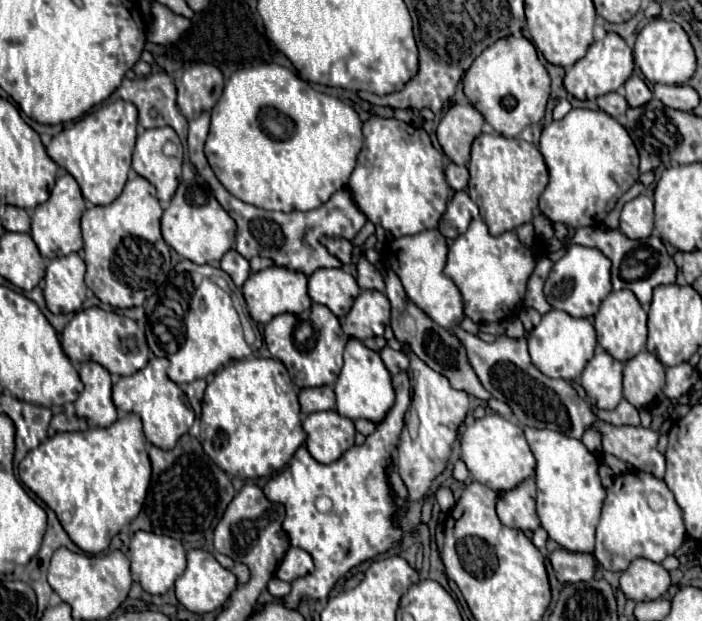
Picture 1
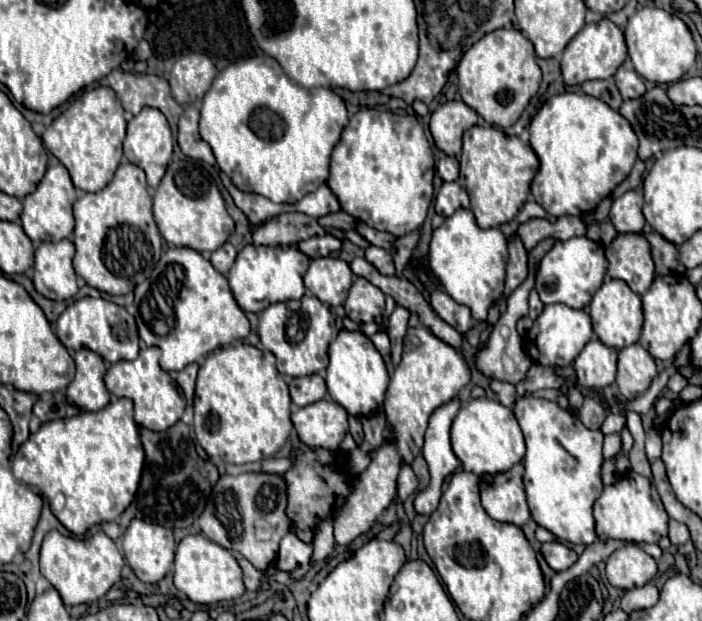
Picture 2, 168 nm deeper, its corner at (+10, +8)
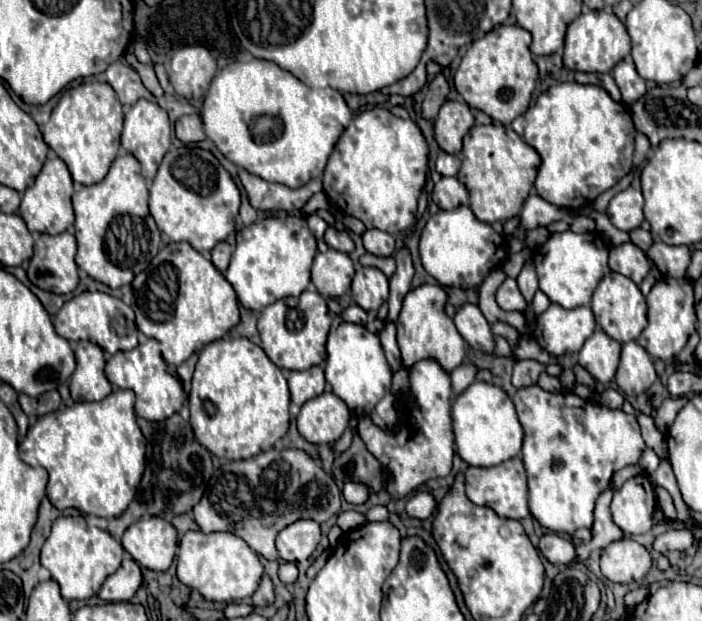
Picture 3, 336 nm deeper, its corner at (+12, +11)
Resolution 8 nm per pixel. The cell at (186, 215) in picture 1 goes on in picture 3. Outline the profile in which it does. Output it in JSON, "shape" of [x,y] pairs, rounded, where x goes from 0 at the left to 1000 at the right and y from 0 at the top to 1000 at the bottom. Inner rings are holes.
{"shape":[[[282,235],[242,238],[214,303],[214,345],[219,348],[228,374],[239,377],[248,390],[268,390],[282,406],[302,403],[333,374],[339,332],[342,309],[333,290],[305,248]]]}

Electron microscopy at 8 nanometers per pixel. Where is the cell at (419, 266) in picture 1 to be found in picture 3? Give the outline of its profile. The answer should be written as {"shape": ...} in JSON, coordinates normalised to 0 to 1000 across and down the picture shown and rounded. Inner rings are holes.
{"shape":[[[658,490],[652,493],[650,506],[647,506],[647,522],[650,531],[655,535],[655,541],[675,560],[684,567],[701,567],[704,560],[704,544],[698,535],[698,522],[692,519],[692,512],[687,509],[684,496],[678,490]]]}

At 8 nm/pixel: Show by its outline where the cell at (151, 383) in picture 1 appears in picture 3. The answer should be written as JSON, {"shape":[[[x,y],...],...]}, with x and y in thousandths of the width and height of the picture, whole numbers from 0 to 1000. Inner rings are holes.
{"shape":[[[217,544],[197,554],[185,567],[162,570],[151,583],[151,609],[157,612],[157,618],[162,618],[168,625],[188,628],[194,634],[194,667],[208,676],[217,676],[217,680],[231,680],[231,676],[242,673],[245,667],[256,663],[259,651],[265,644],[265,631],[259,628],[256,612],[248,609],[245,602],[239,602],[239,589],[228,570],[228,551],[217,548]]]}

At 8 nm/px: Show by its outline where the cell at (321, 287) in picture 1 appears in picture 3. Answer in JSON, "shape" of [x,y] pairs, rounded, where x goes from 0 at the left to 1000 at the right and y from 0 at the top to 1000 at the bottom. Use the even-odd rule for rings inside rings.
{"shape":[[[467,403],[453,406],[444,425],[444,454],[459,477],[481,480],[499,467],[499,451],[504,444],[504,422],[496,409]]]}

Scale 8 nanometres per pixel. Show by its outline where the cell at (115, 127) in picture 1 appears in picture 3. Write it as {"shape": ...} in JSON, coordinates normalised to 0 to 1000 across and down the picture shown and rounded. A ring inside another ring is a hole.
{"shape":[[[117,132],[97,142],[85,158],[83,171],[74,177],[74,190],[60,203],[63,229],[94,261],[105,293],[128,300],[142,293],[165,254],[171,238],[174,209],[174,167],[165,161],[157,135],[148,132]]]}

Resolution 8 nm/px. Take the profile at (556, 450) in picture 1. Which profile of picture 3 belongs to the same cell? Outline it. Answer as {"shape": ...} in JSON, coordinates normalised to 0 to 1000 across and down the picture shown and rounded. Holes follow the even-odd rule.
{"shape":[[[769,622],[741,625],[732,634],[729,647],[746,689],[744,741],[752,767],[755,828],[786,857],[815,860],[823,850],[840,850],[852,795],[869,783],[872,763],[877,757],[895,747],[906,747],[920,721],[903,667],[889,667],[886,660],[866,660],[843,644],[829,644],[815,631],[778,631]]]}

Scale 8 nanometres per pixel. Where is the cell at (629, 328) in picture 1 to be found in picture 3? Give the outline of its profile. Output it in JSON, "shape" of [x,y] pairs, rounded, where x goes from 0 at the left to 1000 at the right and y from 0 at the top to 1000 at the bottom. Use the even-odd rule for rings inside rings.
{"shape":[[[877,438],[860,444],[860,451],[855,451],[846,477],[843,477],[843,502],[849,509],[852,525],[877,551],[892,554],[897,548],[906,548],[912,541],[912,535],[920,525],[920,483],[917,473],[912,470],[912,464],[895,451],[892,444],[883,444]]]}

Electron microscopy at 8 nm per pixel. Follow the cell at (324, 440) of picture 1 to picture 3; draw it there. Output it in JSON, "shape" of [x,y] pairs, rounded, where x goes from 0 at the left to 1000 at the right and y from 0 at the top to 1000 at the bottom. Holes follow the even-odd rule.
{"shape":[[[473,631],[439,644],[422,673],[425,696],[444,715],[473,715],[496,689],[499,660]]]}

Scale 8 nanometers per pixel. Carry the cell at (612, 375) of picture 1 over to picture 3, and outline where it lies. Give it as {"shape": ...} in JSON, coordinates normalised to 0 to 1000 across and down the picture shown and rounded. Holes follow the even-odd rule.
{"shape":[[[849,531],[823,567],[823,586],[835,593],[855,618],[869,618],[883,580],[883,554]]]}

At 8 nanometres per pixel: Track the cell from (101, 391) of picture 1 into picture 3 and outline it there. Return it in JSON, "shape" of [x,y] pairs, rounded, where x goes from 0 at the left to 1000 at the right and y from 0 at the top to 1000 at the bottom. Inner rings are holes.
{"shape":[[[108,551],[108,596],[100,609],[105,644],[145,644],[160,631],[148,605],[148,564],[131,551]]]}

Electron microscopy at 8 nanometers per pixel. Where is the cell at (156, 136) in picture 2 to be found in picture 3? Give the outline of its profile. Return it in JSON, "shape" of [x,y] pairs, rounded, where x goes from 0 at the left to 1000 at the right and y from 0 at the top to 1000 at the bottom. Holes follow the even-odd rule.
{"shape":[[[197,161],[182,184],[177,187],[177,209],[172,214],[172,233],[177,235],[179,245],[185,245],[188,251],[197,254],[197,261],[202,264],[202,283],[205,287],[219,287],[225,277],[225,267],[234,254],[234,248],[242,238],[242,196],[239,196],[239,184],[222,167],[222,164],[211,164],[211,161]]]}

